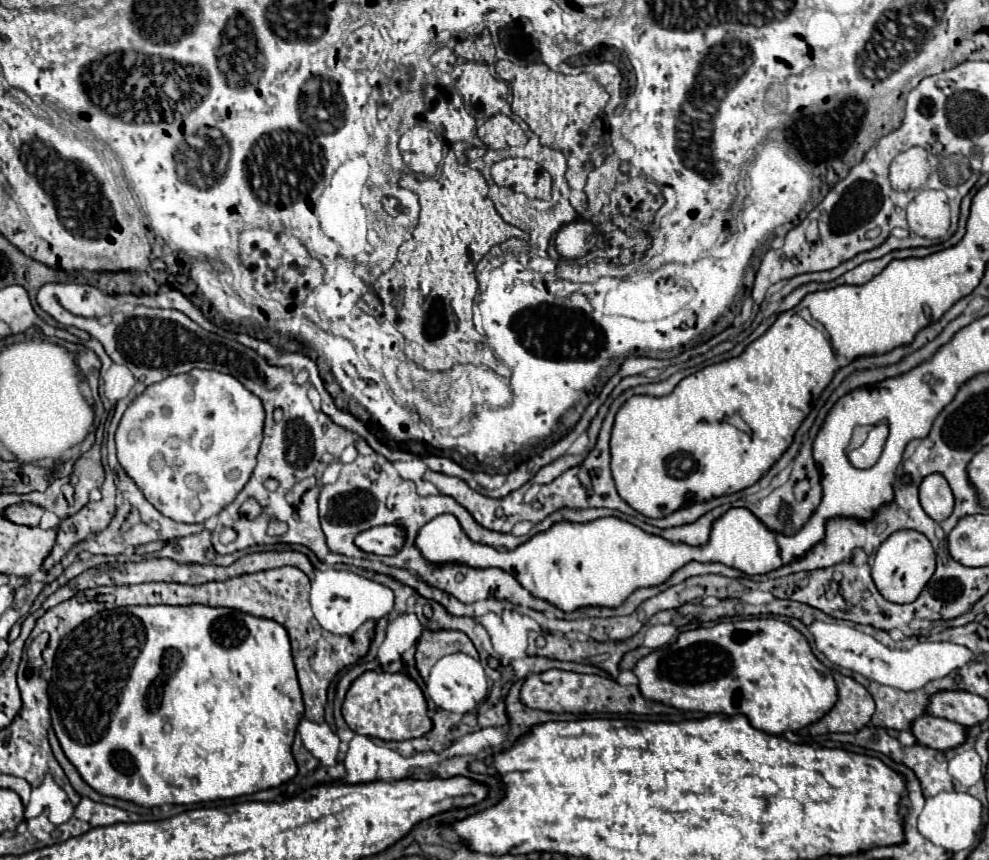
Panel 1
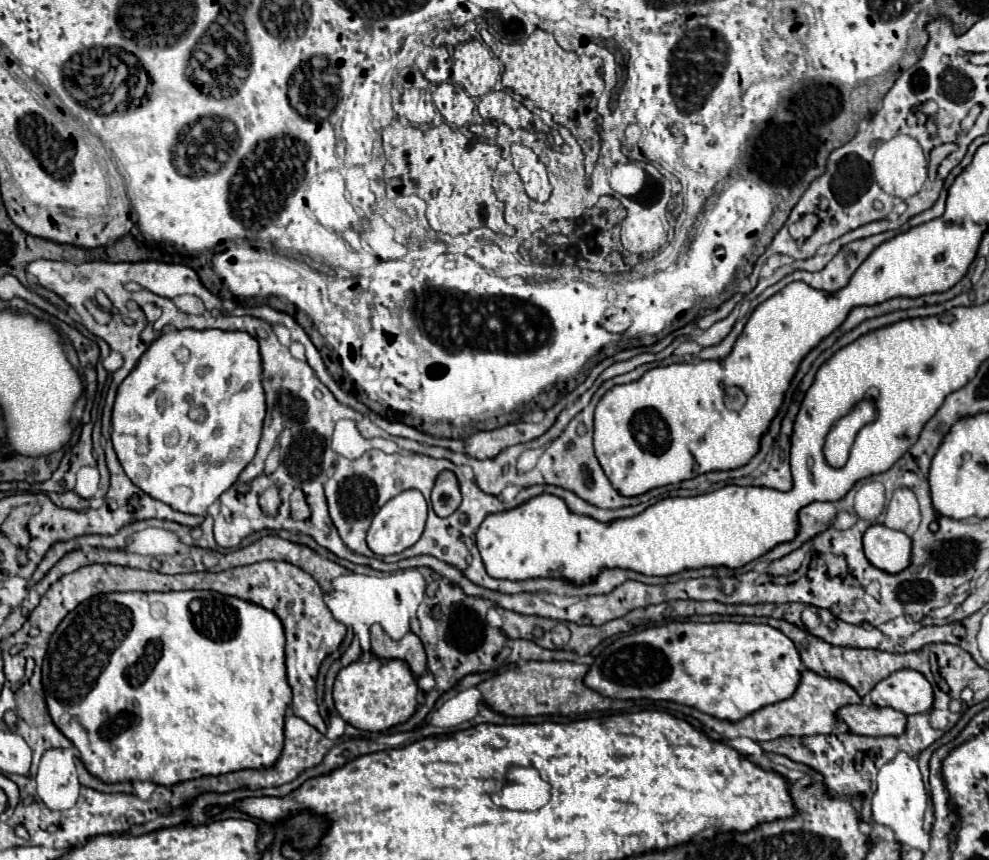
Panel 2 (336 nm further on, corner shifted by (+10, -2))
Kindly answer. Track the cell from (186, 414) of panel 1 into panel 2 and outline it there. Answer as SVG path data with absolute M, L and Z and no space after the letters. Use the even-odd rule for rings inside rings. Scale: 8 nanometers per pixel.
M182 329L182 331L168 331L162 337L158 337L148 347L148 351L142 355L140 365L136 365L134 371L118 387L116 403L114 403L114 409L112 409L112 445L114 445L114 451L120 459L120 465L124 467L124 471L132 479L132 483L136 483L136 487L140 487L146 495L152 495L152 499L168 503L168 507L172 507L174 511L204 517L208 507L226 489L230 489L236 483L242 469L256 455L256 447L258 447L260 431L262 431L262 421L264 421L264 415L266 415L266 403L264 403L264 391L262 391L260 377L262 377L262 367L260 367L258 341L252 339L248 333L240 333L240 331L228 333L228 331L218 331L218 329L210 329L210 331Z

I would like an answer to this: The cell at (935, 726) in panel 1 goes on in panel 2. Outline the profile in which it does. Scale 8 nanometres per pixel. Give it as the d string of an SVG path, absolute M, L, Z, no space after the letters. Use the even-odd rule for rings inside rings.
M846 705L838 711L838 717L850 727L852 733L870 735L870 737L886 737L886 735L902 735L906 731L906 715L892 707L876 707L876 705Z

